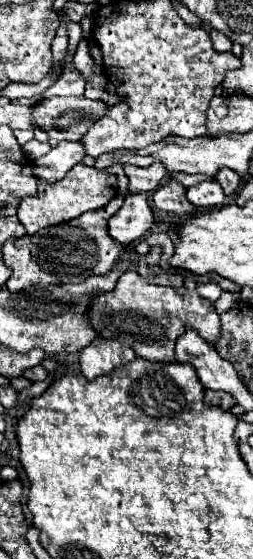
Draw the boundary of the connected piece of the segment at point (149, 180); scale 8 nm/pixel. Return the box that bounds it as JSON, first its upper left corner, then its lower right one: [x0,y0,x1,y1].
[125,162,165,194]

